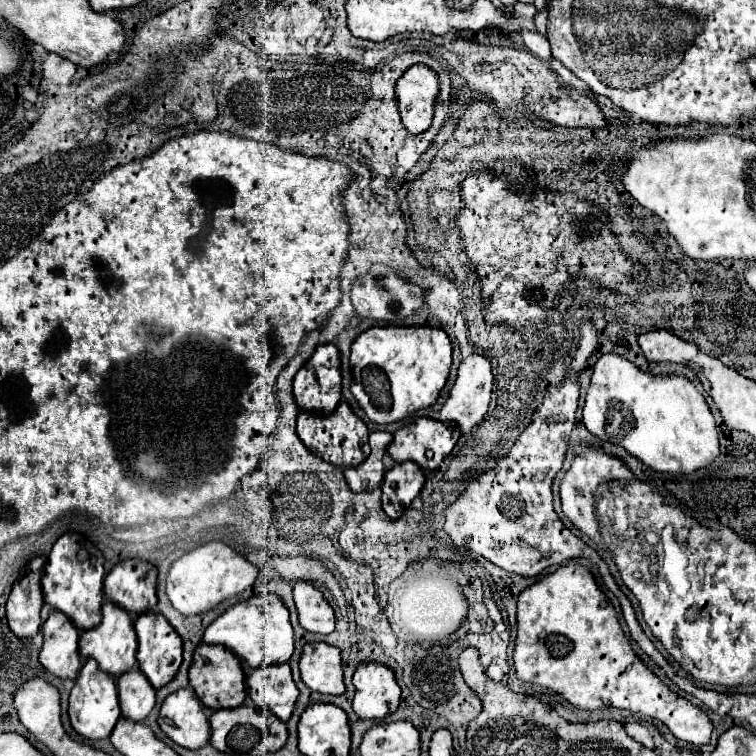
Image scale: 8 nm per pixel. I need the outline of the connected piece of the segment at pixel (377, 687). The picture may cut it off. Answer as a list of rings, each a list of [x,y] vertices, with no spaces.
[[[378,663],[360,665],[354,673],[354,687],[356,687],[356,695],[354,695],[352,707],[360,719],[384,719],[386,715],[390,715],[398,709],[400,687],[394,679],[392,669],[388,669],[386,665],[378,665]]]

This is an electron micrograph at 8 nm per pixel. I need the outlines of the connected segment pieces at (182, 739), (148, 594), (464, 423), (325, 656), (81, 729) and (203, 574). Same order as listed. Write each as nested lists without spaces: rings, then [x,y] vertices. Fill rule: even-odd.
[[[192,687],[166,697],[158,717],[160,729],[178,745],[196,751],[210,741],[210,721]]]
[[[126,559],[112,567],[104,579],[106,597],[130,613],[148,613],[156,597],[158,569],[142,559]]]
[[[470,355],[466,359],[462,359],[462,363],[458,367],[456,383],[450,391],[450,397],[440,409],[440,421],[442,423],[456,423],[462,433],[470,433],[470,429],[474,425],[478,425],[488,411],[490,391],[492,391],[492,365],[488,363],[488,359],[482,355]],[[480,391],[488,391],[488,397],[480,397]]]
[[[308,643],[300,659],[302,681],[316,693],[344,695],[344,671],[340,651],[326,643]]]
[[[92,659],[84,663],[72,691],[70,691],[70,723],[74,727],[74,731],[78,735],[82,735],[84,739],[106,739],[116,721],[120,719],[120,703],[118,703],[118,693],[116,693],[116,683],[114,679],[110,679],[110,675],[102,675],[102,671],[98,671],[98,663],[94,663]]]
[[[210,541],[186,555],[182,555],[168,571],[166,577],[166,595],[172,607],[182,615],[198,615],[204,611],[214,609],[218,603],[226,601],[228,597],[240,595],[256,581],[256,567],[240,557],[234,549],[220,541]]]

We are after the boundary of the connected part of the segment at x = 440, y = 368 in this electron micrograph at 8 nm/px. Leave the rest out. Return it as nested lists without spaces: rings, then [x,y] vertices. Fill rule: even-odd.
[[[372,327],[364,331],[354,343],[350,353],[352,365],[352,395],[358,405],[366,411],[368,419],[378,425],[388,425],[406,419],[410,413],[434,405],[440,397],[440,391],[446,385],[452,365],[452,345],[448,335],[442,329],[434,327]]]

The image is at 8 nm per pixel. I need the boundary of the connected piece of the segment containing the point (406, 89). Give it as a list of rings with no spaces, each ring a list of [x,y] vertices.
[[[412,65],[396,83],[396,97],[402,123],[412,135],[424,133],[432,125],[440,83],[434,69],[426,65]]]

